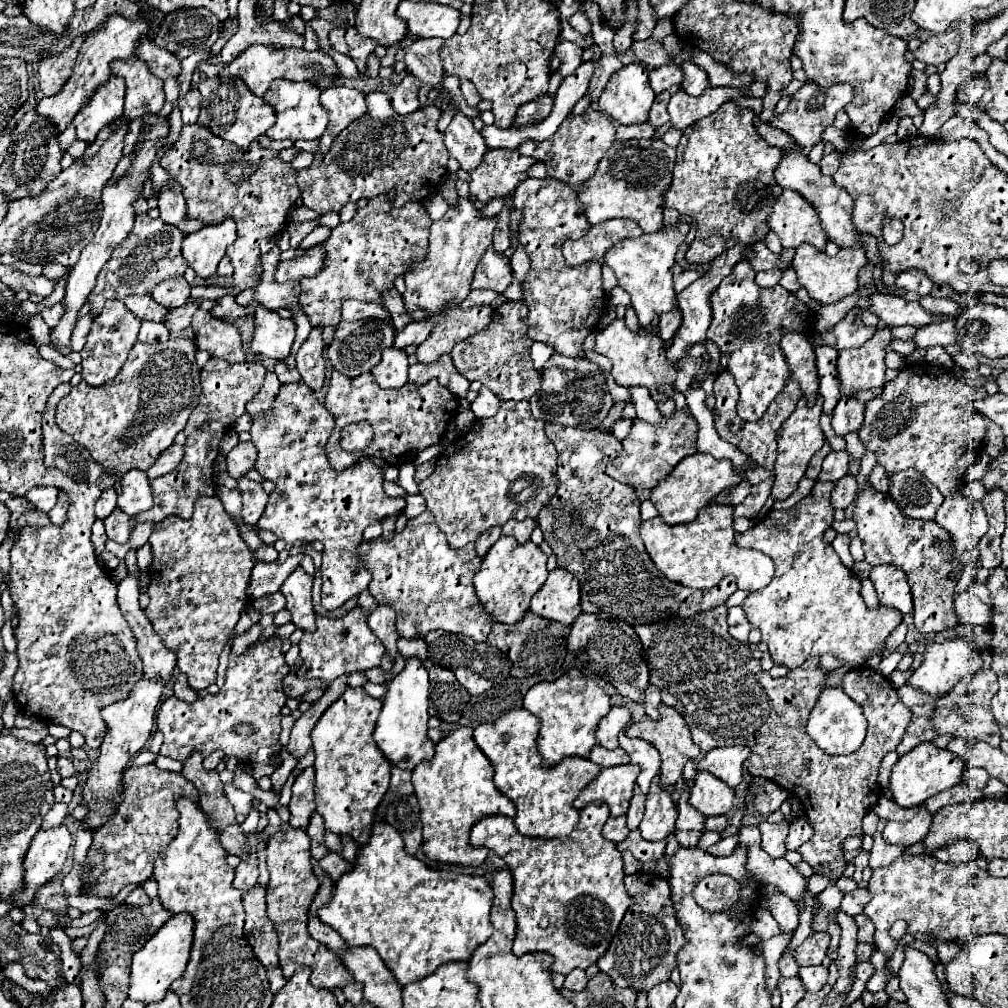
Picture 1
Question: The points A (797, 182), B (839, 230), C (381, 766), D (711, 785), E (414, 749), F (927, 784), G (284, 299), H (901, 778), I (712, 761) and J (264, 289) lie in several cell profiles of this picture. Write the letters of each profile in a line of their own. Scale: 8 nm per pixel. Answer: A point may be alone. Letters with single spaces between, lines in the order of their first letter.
A B
C
D
E
F H
G J
I

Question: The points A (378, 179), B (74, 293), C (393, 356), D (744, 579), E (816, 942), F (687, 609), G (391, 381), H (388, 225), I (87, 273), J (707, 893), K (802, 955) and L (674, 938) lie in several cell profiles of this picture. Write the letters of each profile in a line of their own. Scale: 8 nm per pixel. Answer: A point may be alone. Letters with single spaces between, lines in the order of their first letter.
A
B I
C G
D
E K
F
H
J
L

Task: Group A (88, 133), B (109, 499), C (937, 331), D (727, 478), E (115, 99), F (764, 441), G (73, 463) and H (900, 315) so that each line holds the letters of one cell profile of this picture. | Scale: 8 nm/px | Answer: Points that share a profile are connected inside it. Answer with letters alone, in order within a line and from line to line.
A E
B
C
D
F
G
H

